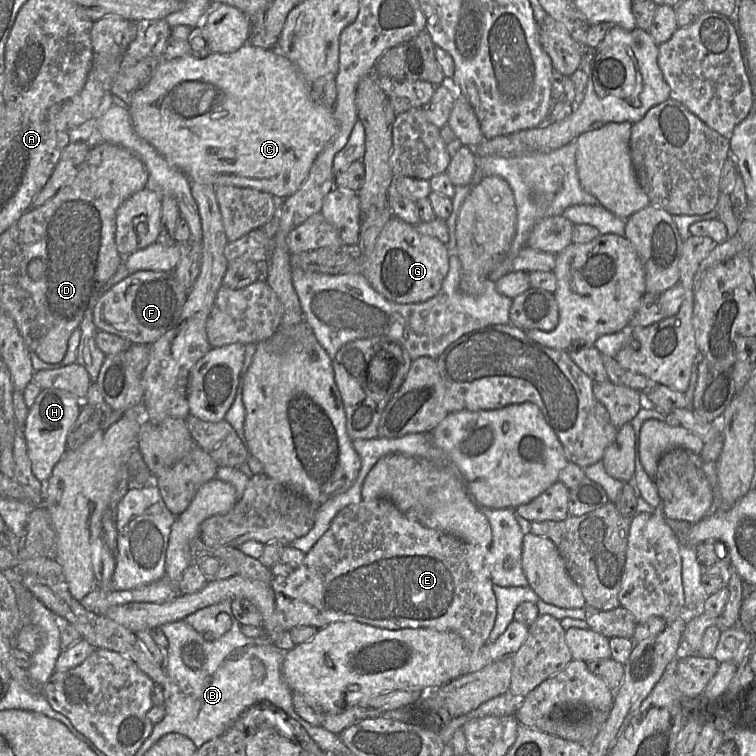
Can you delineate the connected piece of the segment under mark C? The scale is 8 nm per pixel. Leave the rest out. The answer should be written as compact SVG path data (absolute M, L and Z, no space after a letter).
M250 43L232 53L210 53L204 58L186 55L161 61L149 82L133 97L128 109L137 135L151 144L173 167L181 170L190 182L208 184L214 188L219 186L251 188L283 199L298 191L314 161L337 132L333 109L313 100L311 83L304 78L298 68L277 49L265 49Z

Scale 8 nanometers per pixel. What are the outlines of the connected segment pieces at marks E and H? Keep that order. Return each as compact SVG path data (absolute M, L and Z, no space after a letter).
M375 498L369 501L362 500L358 504L348 505L333 519L329 529L305 555L302 564L288 576L276 576L272 581L275 595L275 615L280 627L284 631L299 626L310 626L321 629L334 622L357 621L371 626L400 630L405 628L427 628L443 632L458 634L471 650L479 650L489 638L493 629L497 605L493 592L493 583L488 567L489 547L474 545L454 535L429 528L412 516L402 513L390 500Z
M44 388L35 399L34 404L28 409L28 416L23 430L27 454L34 476L43 485L50 478L54 466L67 451L67 436L80 411L80 400L73 394L64 390Z

